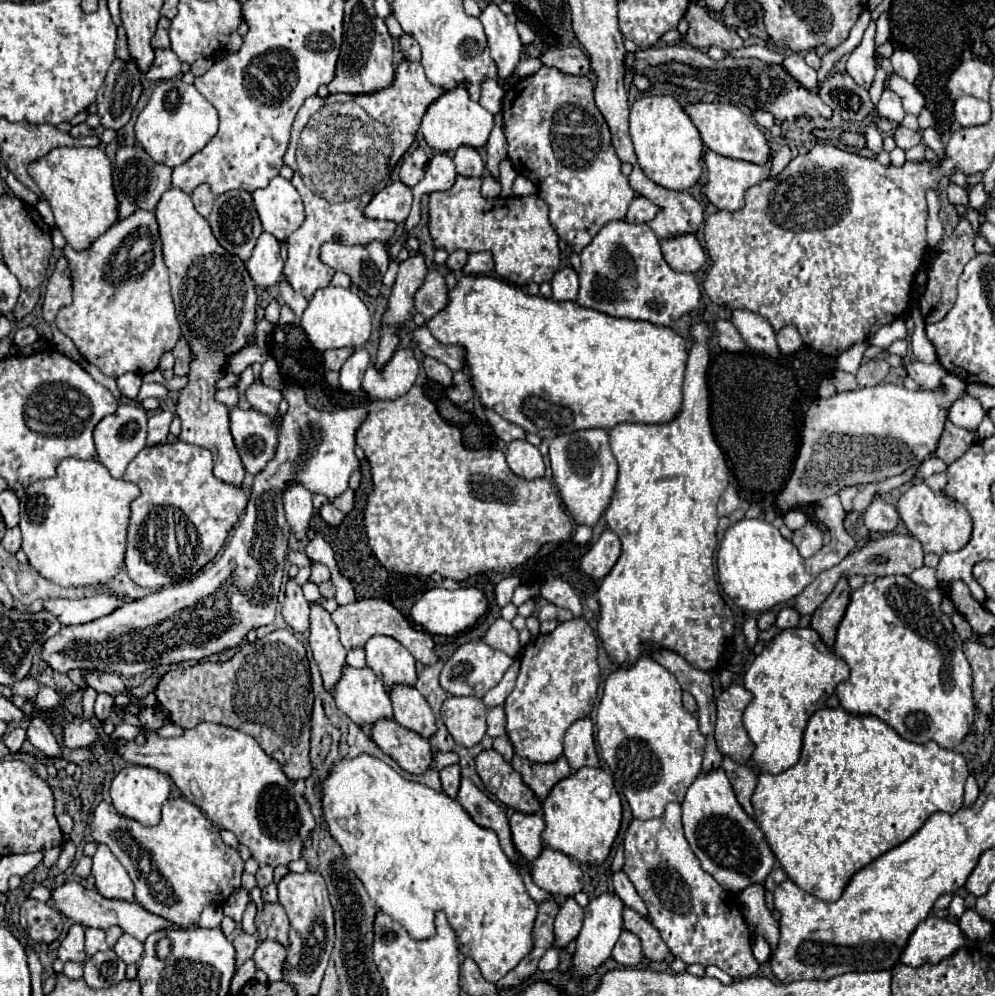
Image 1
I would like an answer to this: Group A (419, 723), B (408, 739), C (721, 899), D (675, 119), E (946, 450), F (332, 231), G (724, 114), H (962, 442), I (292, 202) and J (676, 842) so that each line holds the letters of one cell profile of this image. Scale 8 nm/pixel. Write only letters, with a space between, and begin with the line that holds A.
A
B
C J
D
E H
F
G
I

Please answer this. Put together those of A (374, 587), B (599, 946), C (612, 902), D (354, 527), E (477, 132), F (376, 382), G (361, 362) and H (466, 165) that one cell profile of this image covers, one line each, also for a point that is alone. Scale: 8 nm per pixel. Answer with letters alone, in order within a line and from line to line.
A D
B C
E
F
G
H

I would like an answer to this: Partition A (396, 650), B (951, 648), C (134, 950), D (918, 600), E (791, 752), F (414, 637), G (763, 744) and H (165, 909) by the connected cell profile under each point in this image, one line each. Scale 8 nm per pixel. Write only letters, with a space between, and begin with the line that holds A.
A
B D
C
E G
F
H

